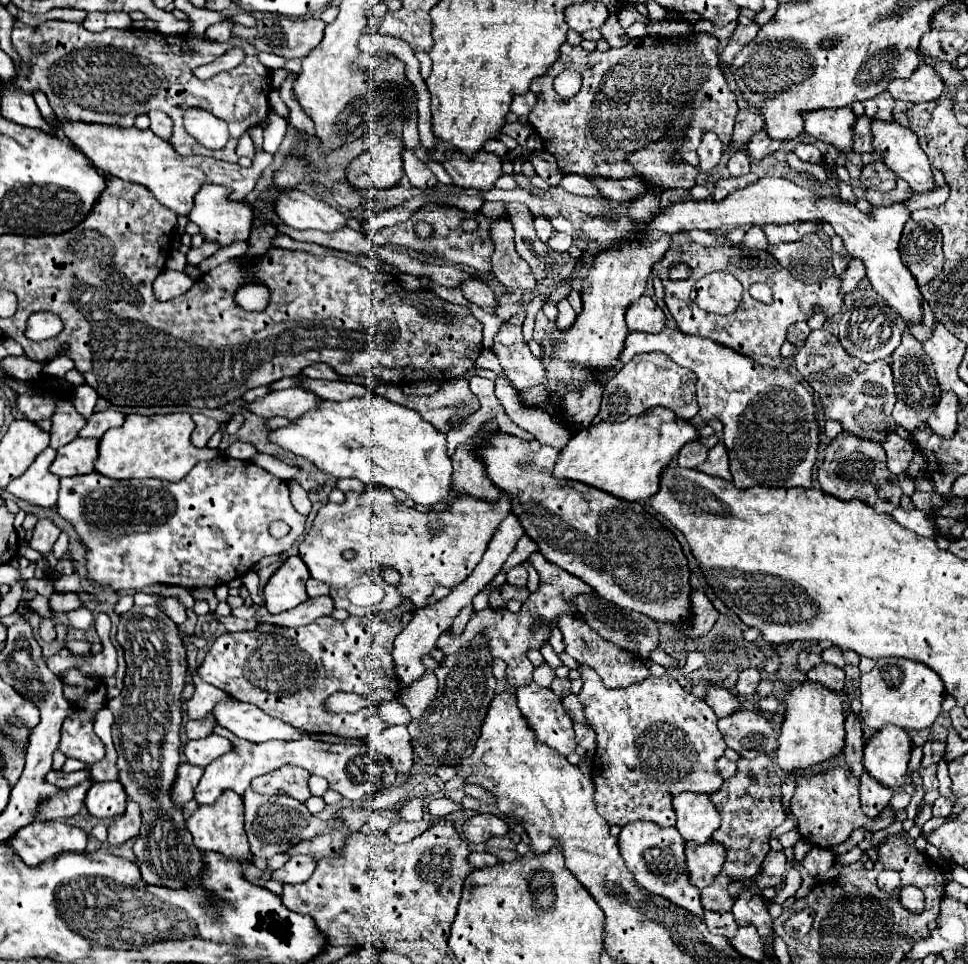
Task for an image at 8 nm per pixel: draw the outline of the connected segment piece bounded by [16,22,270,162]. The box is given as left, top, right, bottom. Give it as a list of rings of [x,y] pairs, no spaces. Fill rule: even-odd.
[[[70,22],[68,26],[70,32],[64,30],[56,34],[58,40],[54,46],[42,50],[32,60],[30,70],[24,66],[16,72],[16,84],[28,92],[42,90],[58,118],[120,124],[128,128],[134,124],[138,114],[156,108],[174,120],[172,138],[168,142],[178,154],[212,156],[224,162],[238,162],[236,144],[240,136],[256,124],[266,124],[264,118],[268,112],[270,76],[266,66],[258,62],[256,48],[240,38],[230,38],[226,44],[218,44],[204,38],[190,38],[186,34],[166,36],[148,30],[104,30],[92,34],[80,24]],[[232,48],[242,48],[246,54],[240,66],[232,68],[230,72],[220,72],[210,80],[198,80],[192,76],[196,66],[214,62],[216,56],[222,56]],[[192,106],[208,110],[216,118],[226,120],[230,126],[230,140],[224,148],[208,150],[186,132],[182,116]]]

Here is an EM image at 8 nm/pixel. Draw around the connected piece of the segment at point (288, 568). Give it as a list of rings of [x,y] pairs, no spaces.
[[[290,556],[282,566],[272,574],[264,586],[264,602],[270,614],[280,614],[284,610],[296,608],[306,602],[306,580],[310,578],[308,566],[300,556]]]

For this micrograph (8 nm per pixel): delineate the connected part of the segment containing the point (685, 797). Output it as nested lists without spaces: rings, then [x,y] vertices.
[[[682,792],[672,802],[676,812],[676,828],[684,840],[704,844],[720,826],[720,814],[714,810],[706,794]]]

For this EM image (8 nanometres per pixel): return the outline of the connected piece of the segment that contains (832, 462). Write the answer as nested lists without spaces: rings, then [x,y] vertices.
[[[842,432],[836,440],[830,442],[826,448],[826,456],[822,466],[818,468],[818,482],[820,488],[840,500],[858,498],[872,506],[878,514],[892,514],[892,510],[900,504],[902,488],[898,478],[888,470],[884,462],[884,448],[882,444],[866,438],[858,438],[850,432]]]

